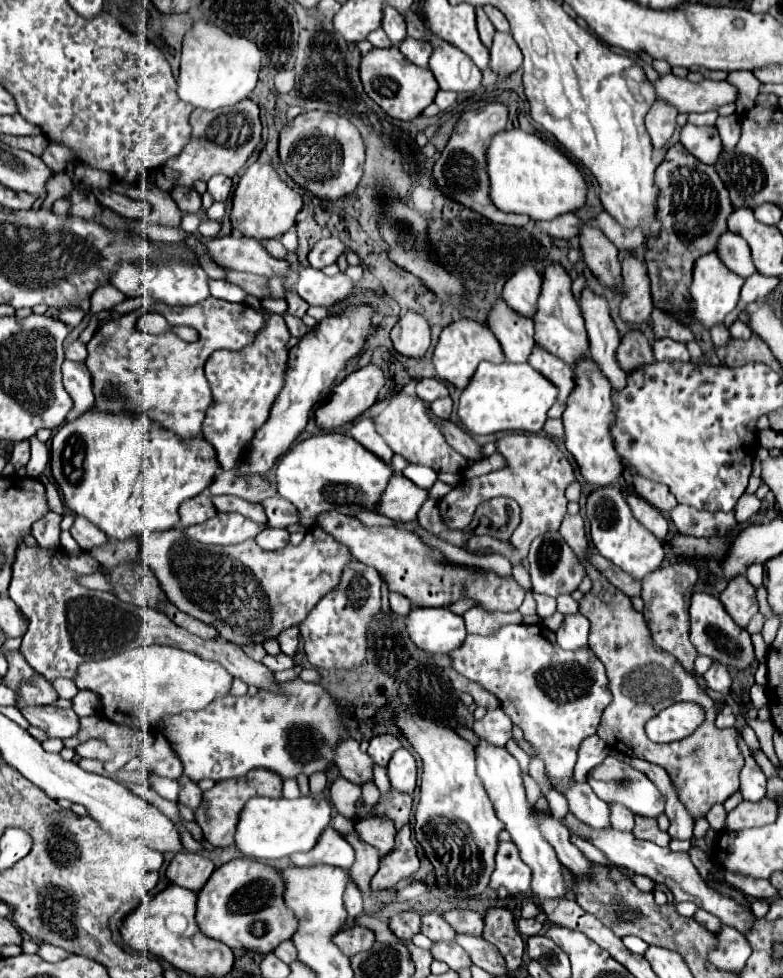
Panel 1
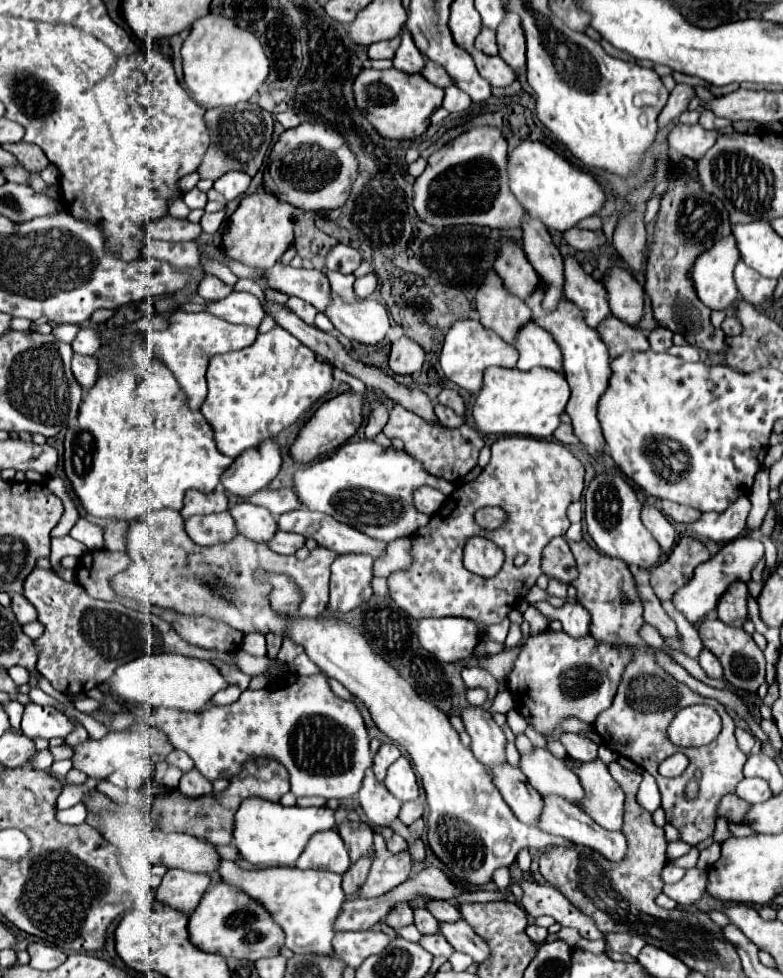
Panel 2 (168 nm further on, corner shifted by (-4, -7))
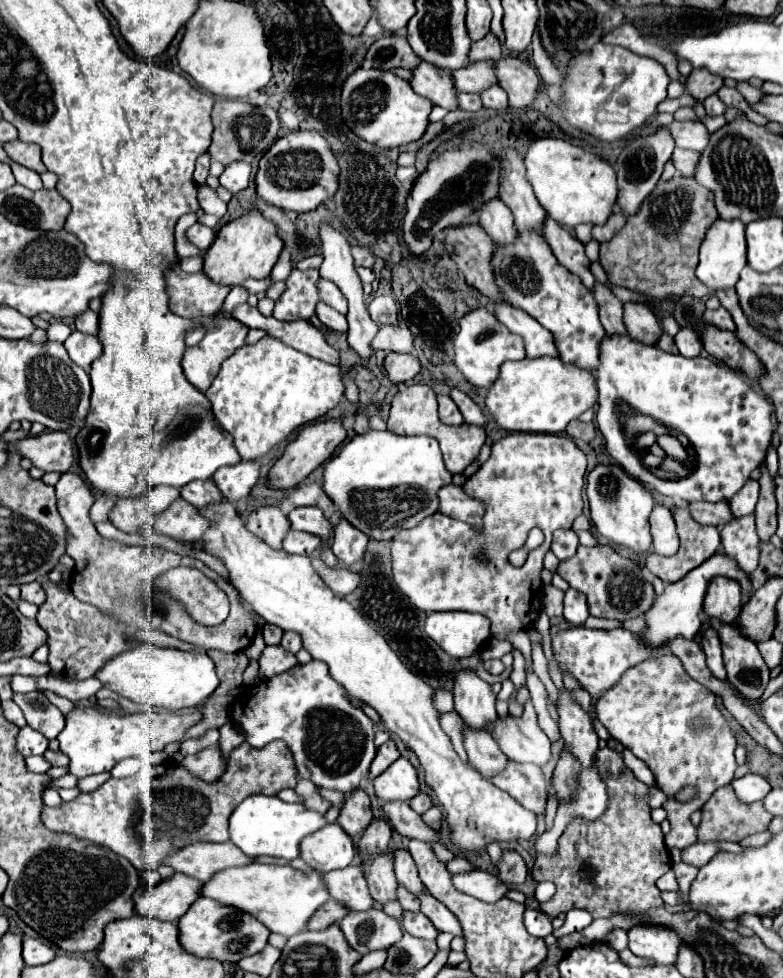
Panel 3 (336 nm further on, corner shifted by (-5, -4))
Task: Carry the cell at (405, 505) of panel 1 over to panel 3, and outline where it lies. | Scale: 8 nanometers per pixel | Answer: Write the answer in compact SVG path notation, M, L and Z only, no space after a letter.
M444 486L440 492L440 512L446 516L452 516L456 520L468 522L474 528L482 526L484 516L484 502L478 498L472 498L464 492L462 486Z

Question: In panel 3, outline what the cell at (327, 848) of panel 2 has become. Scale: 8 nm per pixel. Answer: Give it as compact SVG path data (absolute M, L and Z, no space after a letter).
M326 824L300 842L300 858L314 870L326 874L352 864L356 848L340 824Z

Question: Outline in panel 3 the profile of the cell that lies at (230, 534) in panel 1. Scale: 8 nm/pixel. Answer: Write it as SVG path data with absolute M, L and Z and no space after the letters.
M178 498L172 502L172 508L168 512L160 512L156 520L152 520L152 530L156 534L164 534L176 540L188 540L198 542L202 534L208 530L210 522L198 514L192 504L188 504L184 498Z

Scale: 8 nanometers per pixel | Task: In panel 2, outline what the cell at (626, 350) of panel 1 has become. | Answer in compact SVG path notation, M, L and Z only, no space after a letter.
M609 315L609 319L605 319L605 323L599 327L599 335L607 345L611 359L617 359L627 349L633 351L649 349L649 339L639 327L631 327L613 315Z

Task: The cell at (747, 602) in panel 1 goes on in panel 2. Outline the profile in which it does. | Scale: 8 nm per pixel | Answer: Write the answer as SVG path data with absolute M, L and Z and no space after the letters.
M743 581L731 583L729 589L723 593L723 597L719 599L717 617L731 627L743 627L743 623L749 617L747 597L749 597L747 583L743 583Z

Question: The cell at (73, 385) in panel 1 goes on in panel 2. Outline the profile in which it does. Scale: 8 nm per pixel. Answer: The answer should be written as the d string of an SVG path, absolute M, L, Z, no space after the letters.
M73 355L73 375L77 383L83 387L83 393L87 393L97 377L99 377L99 365L95 357L83 357L83 355Z

